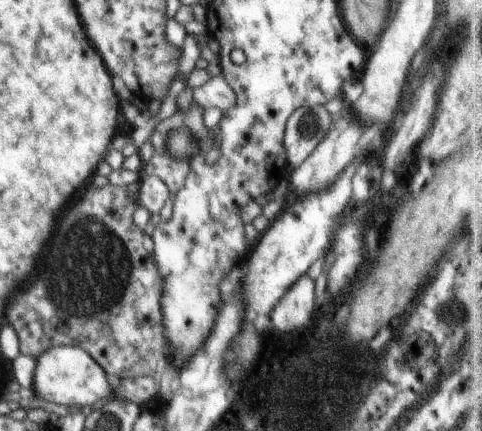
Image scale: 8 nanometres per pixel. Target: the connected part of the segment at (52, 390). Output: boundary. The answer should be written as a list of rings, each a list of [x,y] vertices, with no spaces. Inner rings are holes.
[[[58,345],[55,346],[55,348],[47,349],[43,352],[43,354],[36,358],[36,370],[34,370],[34,389],[30,390],[29,392],[34,392],[34,396],[38,399],[42,399],[54,404],[62,405],[62,406],[97,406],[100,402],[103,402],[106,399],[111,398],[112,396],[112,386],[110,384],[110,378],[105,374],[104,368],[100,367],[92,358],[90,355],[88,355],[81,347],[78,347],[77,345]]]

